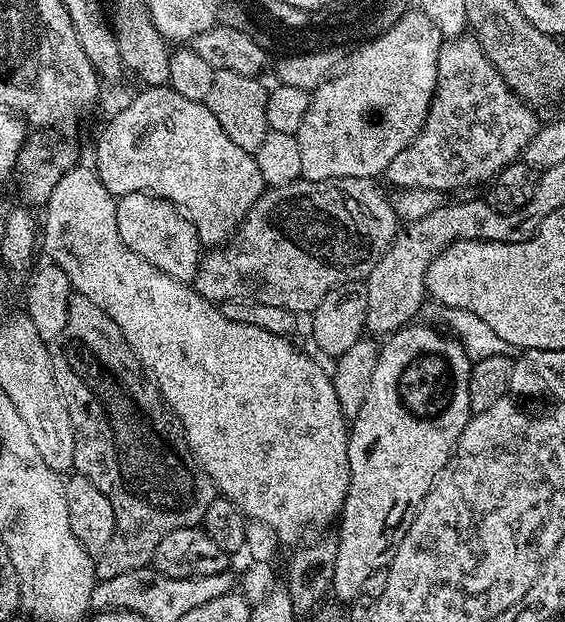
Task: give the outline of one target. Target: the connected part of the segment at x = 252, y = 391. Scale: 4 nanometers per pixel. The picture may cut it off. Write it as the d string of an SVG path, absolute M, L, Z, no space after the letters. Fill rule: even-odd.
M78 164L72 170L68 170L63 176L63 180L59 180L59 184L55 184L55 192L51 192L51 196L43 207L43 213L45 213L45 222L43 218L43 250L49 253L48 261L59 267L69 277L70 287L80 297L91 300L91 304L103 308L103 312L107 312L107 316L111 316L111 320L115 320L115 324L119 324L119 332L123 332L127 344L131 344L131 348L137 354L137 359L141 361L142 366L156 382L157 389L160 390L166 406L172 410L173 417L181 423L190 450L197 457L197 462L205 469L209 478L212 479L220 497L230 498L242 514L249 518L270 522L282 543L293 541L296 543L302 537L300 534L312 522L321 526L324 522L331 521L332 518L334 521L340 515L349 491L349 460L347 458L349 426L345 414L339 408L339 396L335 396L330 371L326 367L324 370L311 355L296 350L289 343L288 337L272 334L263 328L239 324L235 320L227 320L227 316L223 316L214 303L208 302L202 294L198 294L189 282L179 282L177 279L159 272L159 268L147 264L147 260L143 260L143 256L131 252L131 248L127 248L127 244L121 242L119 224L115 224L116 211L117 198L105 187L103 180L99 180L96 169L89 167L88 170L84 164Z

